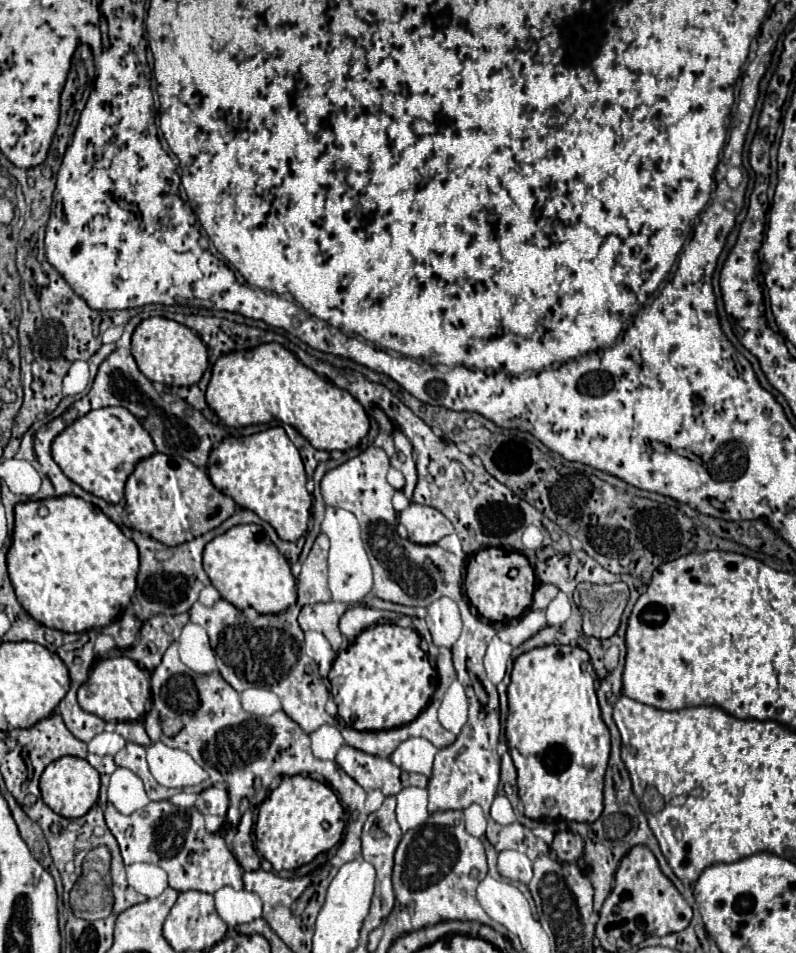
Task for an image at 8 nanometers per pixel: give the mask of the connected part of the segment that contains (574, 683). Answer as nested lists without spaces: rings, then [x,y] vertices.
[[[542,646],[514,660],[508,686],[510,714],[506,720],[506,738],[518,770],[518,794],[524,804],[524,814],[532,820],[564,818],[592,822],[602,814],[602,786],[610,754],[610,732],[600,714],[594,680],[596,672],[590,656],[580,646]]]

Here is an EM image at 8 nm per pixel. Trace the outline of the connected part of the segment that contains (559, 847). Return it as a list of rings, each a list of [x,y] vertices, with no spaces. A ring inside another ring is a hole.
[[[562,830],[562,832],[556,832],[550,848],[556,852],[560,862],[576,862],[582,854],[584,840],[576,832]]]

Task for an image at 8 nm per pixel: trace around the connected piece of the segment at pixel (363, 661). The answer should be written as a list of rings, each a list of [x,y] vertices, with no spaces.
[[[376,624],[366,628],[346,650],[340,650],[332,670],[328,674],[330,692],[338,706],[338,714],[344,722],[356,730],[386,730],[412,722],[430,702],[436,690],[436,670],[428,662],[426,652],[420,648],[420,636],[414,628],[402,628],[398,624]]]

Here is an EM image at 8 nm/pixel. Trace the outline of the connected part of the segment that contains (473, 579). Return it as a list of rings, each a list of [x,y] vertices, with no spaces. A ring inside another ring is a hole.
[[[482,548],[468,562],[464,586],[470,598],[470,604],[476,606],[486,620],[506,622],[506,620],[518,618],[532,602],[536,576],[534,576],[532,564],[524,554],[514,550],[502,550],[502,548]]]

